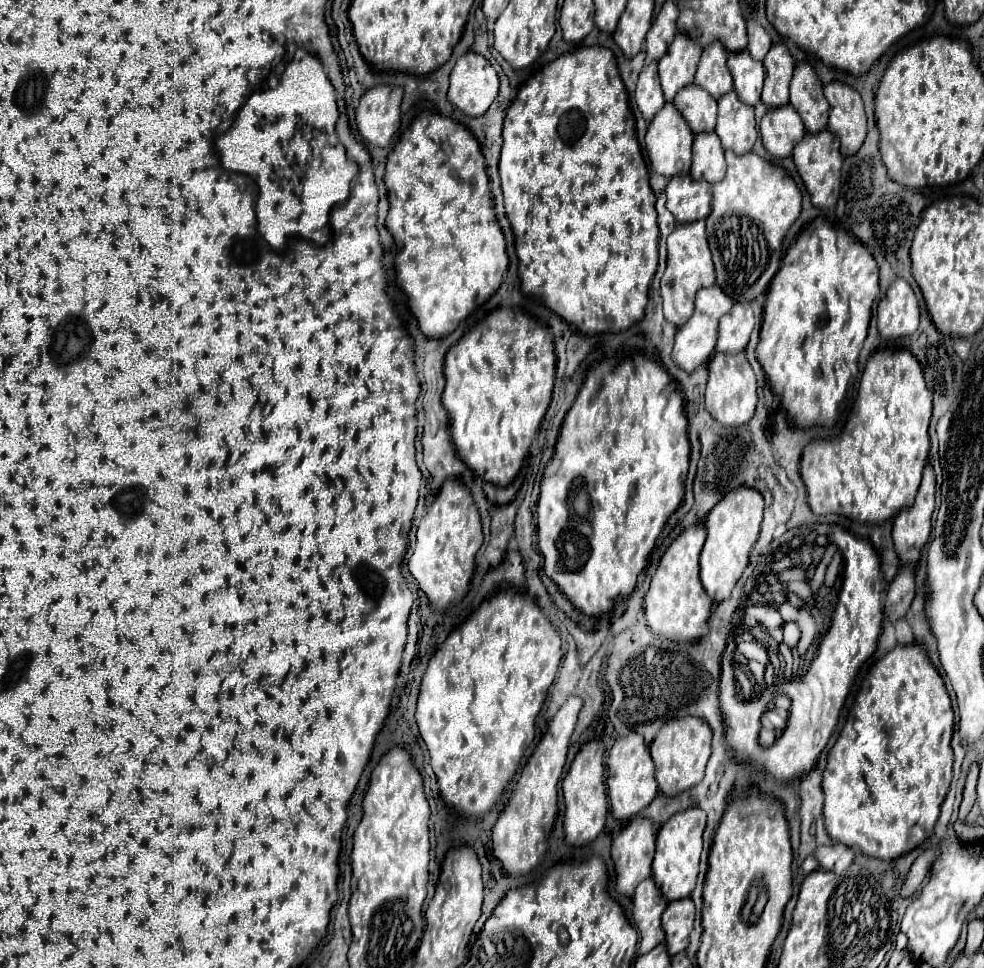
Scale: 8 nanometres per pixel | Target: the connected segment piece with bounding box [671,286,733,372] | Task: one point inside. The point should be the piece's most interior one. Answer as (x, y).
(694, 343)

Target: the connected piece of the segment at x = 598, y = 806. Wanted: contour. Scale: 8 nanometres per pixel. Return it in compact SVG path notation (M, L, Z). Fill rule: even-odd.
M601 740L587 742L575 756L565 780L563 780L563 800L565 800L565 842L573 848L591 844L605 828L607 818L607 790L603 786L603 754L605 746Z

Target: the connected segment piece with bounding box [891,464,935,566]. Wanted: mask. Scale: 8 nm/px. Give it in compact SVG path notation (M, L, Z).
M927 464L915 504L899 512L893 520L893 546L901 564L915 566L921 558L921 548L931 536L931 514L935 508L935 474Z

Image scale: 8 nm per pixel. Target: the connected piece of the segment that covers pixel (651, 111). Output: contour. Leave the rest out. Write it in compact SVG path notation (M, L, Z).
M657 62L641 70L635 100L647 122L651 122L655 114L665 106L665 98L663 98L663 90L659 84L659 74L657 74Z

